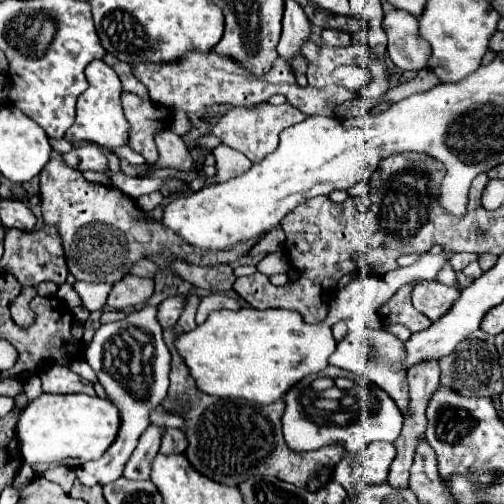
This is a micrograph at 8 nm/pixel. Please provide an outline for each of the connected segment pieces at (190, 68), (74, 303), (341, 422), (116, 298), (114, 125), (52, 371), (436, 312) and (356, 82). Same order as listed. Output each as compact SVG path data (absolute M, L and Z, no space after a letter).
M188 51L174 63L136 63L132 67L134 77L148 89L150 99L168 107L170 111L184 111L184 113L198 113L206 111L212 105L232 105L232 107L250 107L262 101L268 101L272 95L282 93L290 105L298 107L306 115L332 115L334 107L326 103L326 95L322 89L300 87L296 83L292 67L282 59L276 57L270 71L262 77L254 75L250 69L244 69L238 61L230 61L226 55L218 55L216 51Z
M62 285L62 287L58 287L58 299L60 301L64 301L68 307L78 307L78 305L82 305L80 303L80 297L76 295L76 291L74 289L70 289L70 285Z
M310 377L302 379L284 397L284 401L286 401L286 411L282 415L284 439L294 451L310 451L310 449L318 449L318 447L334 445L334 443L346 447L347 456L334 467L333 479L344 487L347 497L351 497L355 485L351 473L352 458L372 441L388 441L388 443L396 441L402 431L404 417L402 417L400 409L396 407L396 403L390 399L390 395L372 383L368 385L372 405L358 407L358 405L346 405L348 403L346 399L330 401L330 399L320 397L316 391L312 391L310 381L312 381Z
M126 275L122 281L118 281L110 295L106 305L118 311L128 311L134 307L140 307L150 299L154 293L154 281L152 279L142 279L136 275Z
M94 59L86 67L86 79L88 79L88 89L78 97L76 121L66 131L64 139L68 139L70 143L92 141L92 143L104 145L108 149L114 149L118 145L126 145L126 141L128 141L128 121L122 113L122 105L120 105L122 83L120 83L116 71L110 65L106 65L102 59L100 61Z
M58 363L40 371L40 379L42 379L42 389L46 393L86 393L90 397L96 395L90 381L82 379L80 375Z
M416 281L412 287L414 307L432 321L440 319L452 307L458 295L460 291L456 287L442 285L440 281Z
M346 65L346 67L338 67L332 73L332 79L336 85L342 85L354 93L362 91L368 85L368 69L360 67L360 65Z

